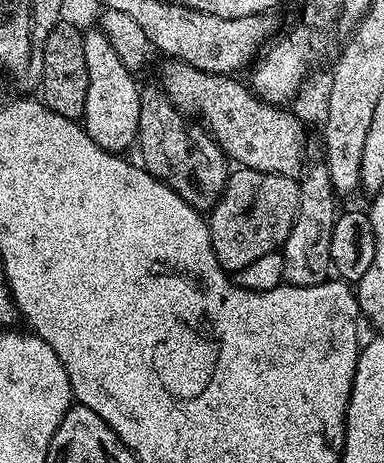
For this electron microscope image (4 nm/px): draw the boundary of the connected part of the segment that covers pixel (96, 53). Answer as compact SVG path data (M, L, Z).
M98 29L89 30L84 34L85 45L85 69L89 69L89 93L85 93L85 113L81 120L81 126L101 149L116 153L126 152L126 147L136 142L139 134L139 118L141 117L141 101L139 100L140 84L135 84L136 76L125 65L121 65L121 57L109 45L109 37Z

